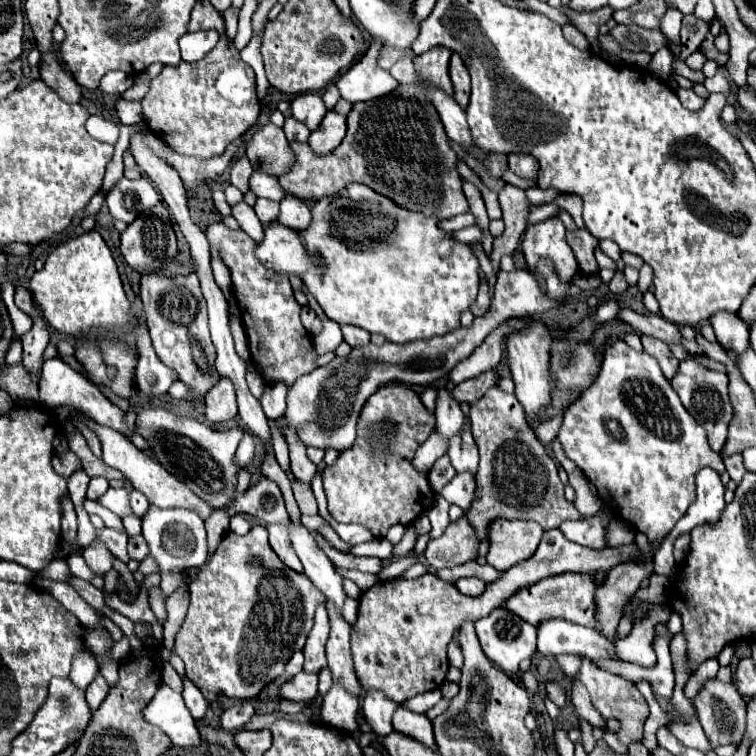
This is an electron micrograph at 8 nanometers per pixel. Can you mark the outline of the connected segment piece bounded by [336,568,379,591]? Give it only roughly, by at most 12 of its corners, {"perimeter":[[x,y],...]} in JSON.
{"perimeter":[[340,570],[342,576],[355,582],[362,591],[379,581],[377,575],[358,570]]}

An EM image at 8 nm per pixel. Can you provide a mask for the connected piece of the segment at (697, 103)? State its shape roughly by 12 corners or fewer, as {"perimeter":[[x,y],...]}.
{"perimeter":[[678,88],[676,96],[688,110],[700,110],[706,98],[694,90]]}

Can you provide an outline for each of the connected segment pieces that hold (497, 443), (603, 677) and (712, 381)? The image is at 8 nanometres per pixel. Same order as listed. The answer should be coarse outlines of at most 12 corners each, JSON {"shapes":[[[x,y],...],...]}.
{"shapes":[[[514,394],[470,404],[480,450],[466,516],[544,530],[582,518]],[[580,656],[572,676],[588,688],[616,738],[642,744],[648,702],[634,682]],[[696,360],[670,380],[720,452],[732,404],[728,376]]]}

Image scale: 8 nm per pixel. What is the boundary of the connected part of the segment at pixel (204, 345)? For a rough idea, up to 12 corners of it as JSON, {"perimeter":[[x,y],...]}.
{"perimeter":[[198,276],[142,278],[158,358],[190,392],[216,382]]}

